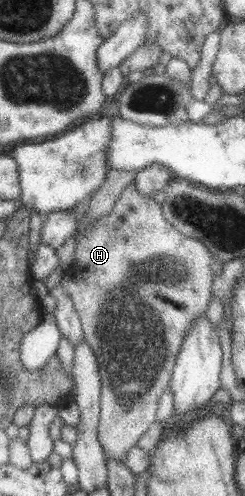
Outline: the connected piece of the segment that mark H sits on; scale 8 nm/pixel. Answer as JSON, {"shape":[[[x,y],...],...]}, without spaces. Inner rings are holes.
{"shape":[[[133,184],[129,185],[119,195],[111,212],[107,213],[105,217],[97,219],[97,221],[85,231],[85,235],[78,235],[77,239],[76,260],[72,267],[64,272],[63,279],[59,284],[64,287],[64,291],[73,295],[72,298],[81,317],[85,331],[85,341],[95,354],[95,357],[97,357],[101,383],[103,383],[100,391],[99,440],[104,448],[105,457],[109,460],[113,459],[115,462],[124,462],[124,459],[128,457],[132,447],[137,446],[137,441],[141,439],[141,436],[156,421],[158,403],[166,387],[170,385],[172,371],[176,364],[176,357],[181,344],[185,340],[185,333],[191,329],[193,319],[197,319],[199,315],[205,314],[212,295],[212,283],[215,279],[211,268],[215,258],[213,258],[213,255],[211,255],[211,252],[209,252],[209,249],[205,247],[203,242],[193,239],[193,237],[183,236],[172,224],[169,224],[163,216],[160,203],[155,202],[151,197],[141,195]]]}

